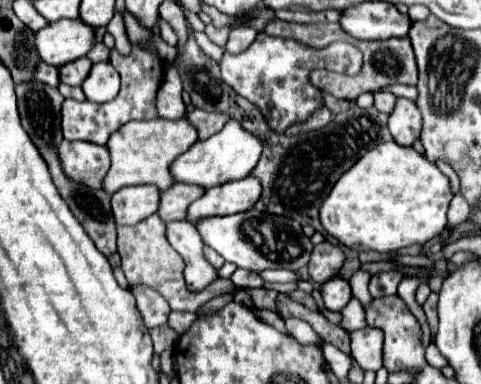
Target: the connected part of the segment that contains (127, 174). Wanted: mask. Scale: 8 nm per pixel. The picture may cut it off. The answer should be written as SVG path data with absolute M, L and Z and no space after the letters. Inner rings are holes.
M185 117L179 121L169 121L169 119L129 121L127 125L111 133L107 141L107 149L111 155L111 167L103 179L103 191L113 195L121 187L132 185L155 185L161 191L169 189L173 185L171 173L169 173L171 161L177 155L185 153L195 141L197 141L197 133Z

